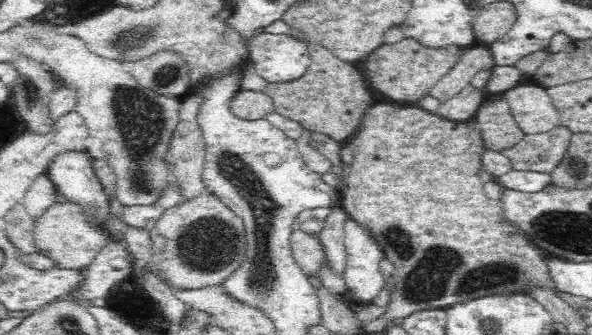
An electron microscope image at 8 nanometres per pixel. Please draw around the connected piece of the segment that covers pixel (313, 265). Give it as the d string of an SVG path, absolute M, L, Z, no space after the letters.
M296 228L291 237L291 253L306 280L321 278L325 258L318 237L307 236Z

